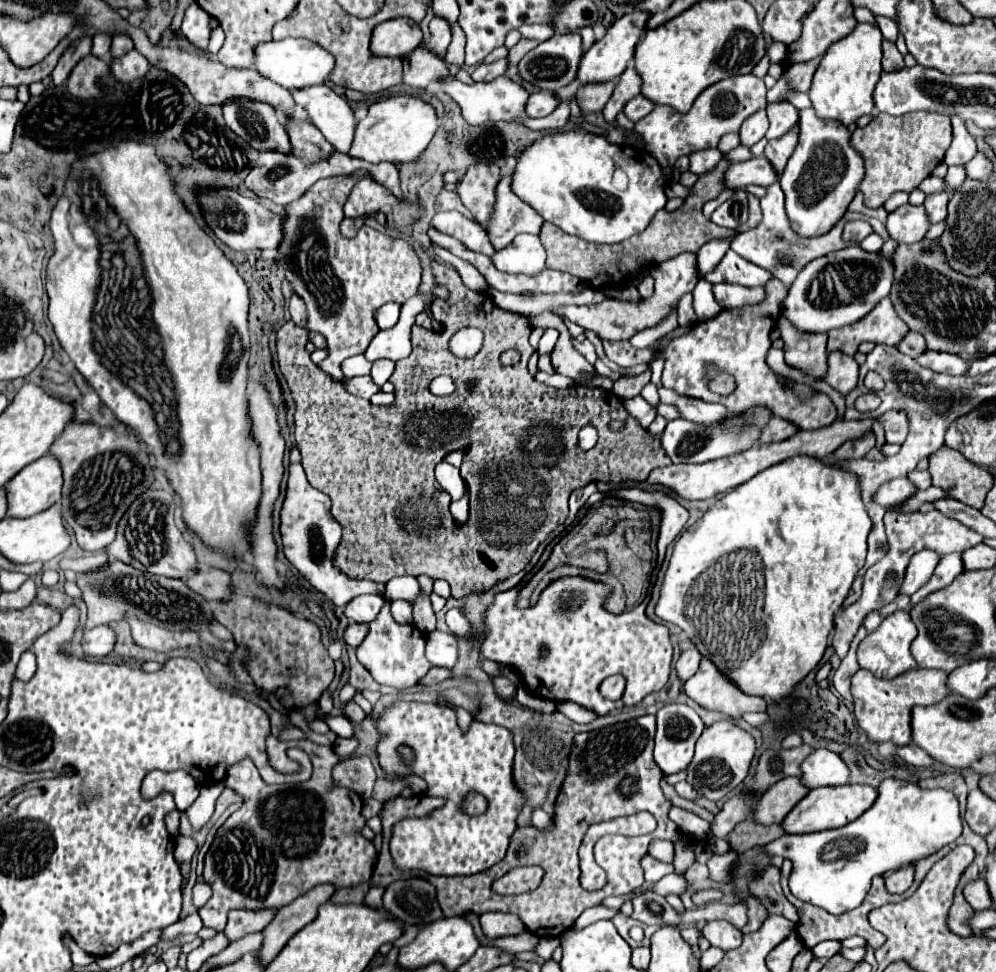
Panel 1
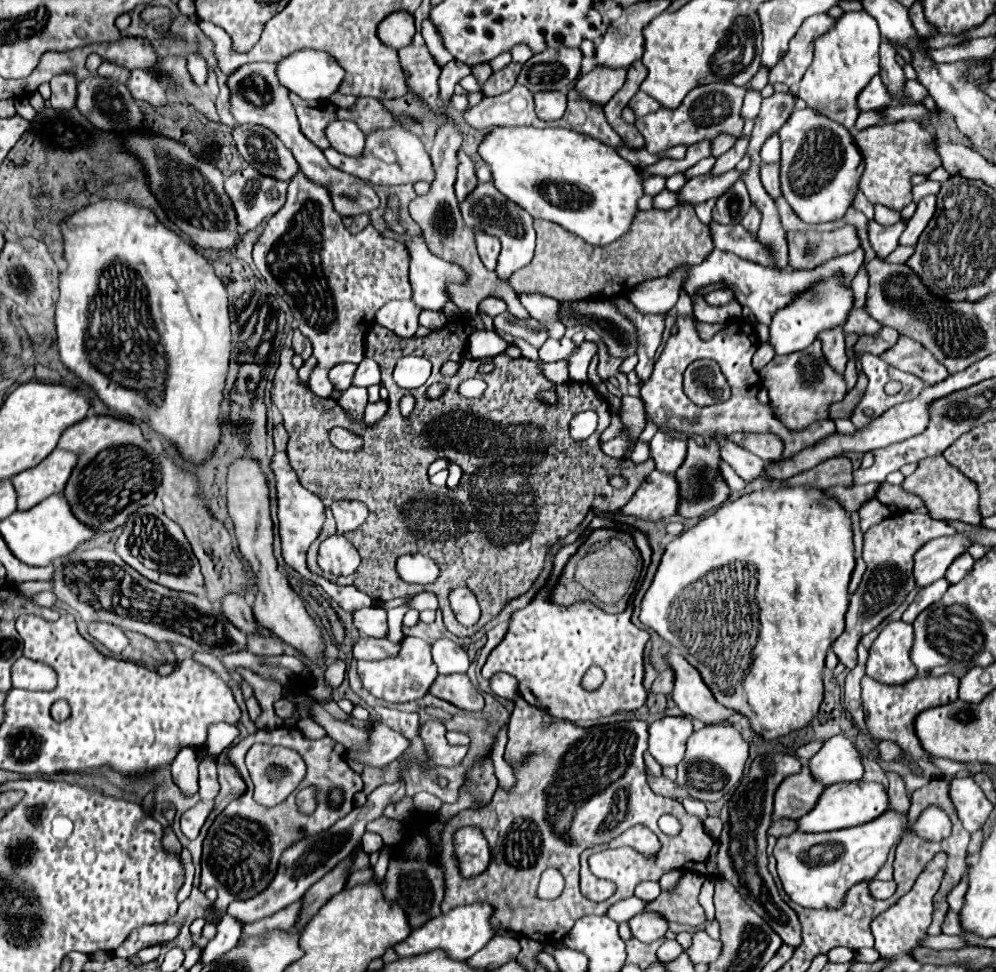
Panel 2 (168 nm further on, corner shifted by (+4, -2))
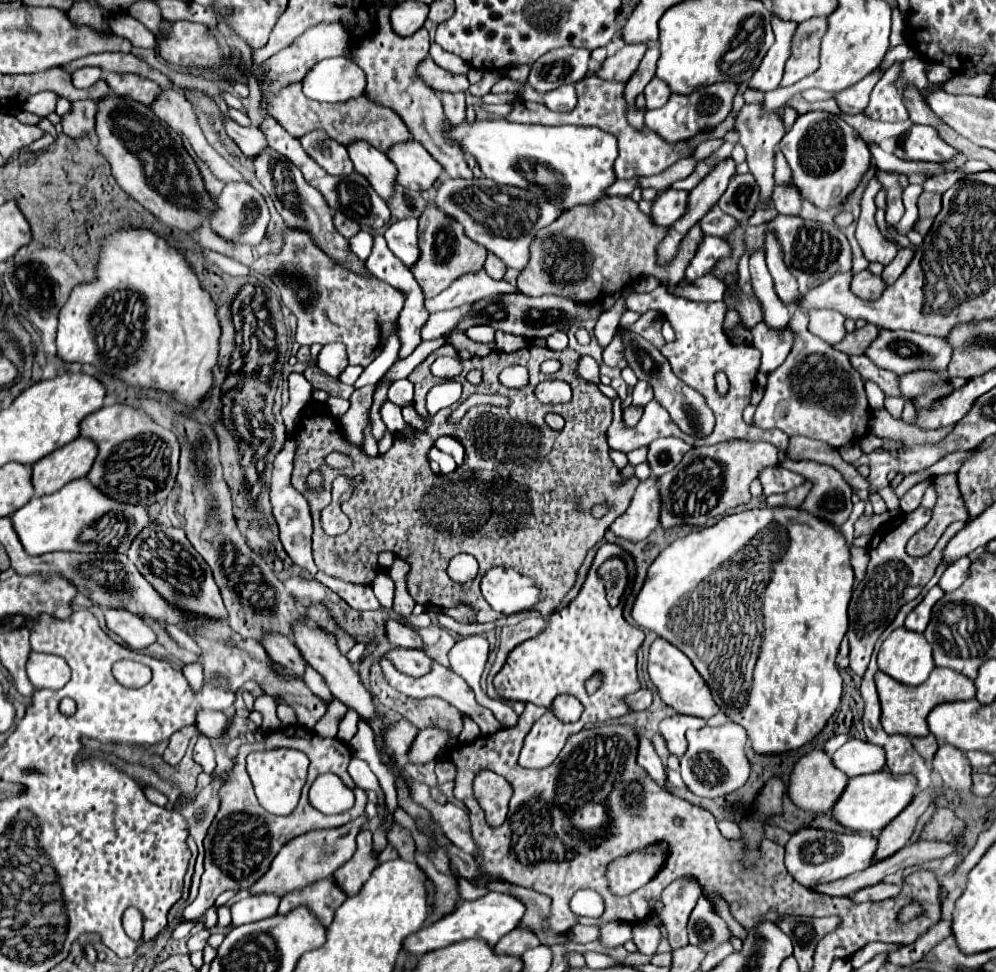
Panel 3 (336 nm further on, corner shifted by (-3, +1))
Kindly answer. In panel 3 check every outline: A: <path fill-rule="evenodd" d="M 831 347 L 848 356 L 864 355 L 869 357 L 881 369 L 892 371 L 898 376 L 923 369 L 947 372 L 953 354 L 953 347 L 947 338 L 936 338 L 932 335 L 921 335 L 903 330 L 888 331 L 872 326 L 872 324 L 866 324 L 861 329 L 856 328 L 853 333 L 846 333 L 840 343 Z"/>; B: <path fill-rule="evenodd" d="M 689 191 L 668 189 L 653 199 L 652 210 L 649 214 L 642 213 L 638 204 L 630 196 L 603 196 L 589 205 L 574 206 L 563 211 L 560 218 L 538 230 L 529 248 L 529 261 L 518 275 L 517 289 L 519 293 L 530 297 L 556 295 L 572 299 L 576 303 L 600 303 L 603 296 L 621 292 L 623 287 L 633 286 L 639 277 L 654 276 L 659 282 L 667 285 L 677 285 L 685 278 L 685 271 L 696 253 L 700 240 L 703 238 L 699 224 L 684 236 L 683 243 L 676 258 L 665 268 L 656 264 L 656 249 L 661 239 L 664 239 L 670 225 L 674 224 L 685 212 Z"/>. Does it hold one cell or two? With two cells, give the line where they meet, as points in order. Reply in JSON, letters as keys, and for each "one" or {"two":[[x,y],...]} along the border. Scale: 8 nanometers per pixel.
{"A":{"two":[[881,329],[864,349],[863,354]]},"B":{"two":[[649,214],[648,217],[657,225],[668,227]]}}

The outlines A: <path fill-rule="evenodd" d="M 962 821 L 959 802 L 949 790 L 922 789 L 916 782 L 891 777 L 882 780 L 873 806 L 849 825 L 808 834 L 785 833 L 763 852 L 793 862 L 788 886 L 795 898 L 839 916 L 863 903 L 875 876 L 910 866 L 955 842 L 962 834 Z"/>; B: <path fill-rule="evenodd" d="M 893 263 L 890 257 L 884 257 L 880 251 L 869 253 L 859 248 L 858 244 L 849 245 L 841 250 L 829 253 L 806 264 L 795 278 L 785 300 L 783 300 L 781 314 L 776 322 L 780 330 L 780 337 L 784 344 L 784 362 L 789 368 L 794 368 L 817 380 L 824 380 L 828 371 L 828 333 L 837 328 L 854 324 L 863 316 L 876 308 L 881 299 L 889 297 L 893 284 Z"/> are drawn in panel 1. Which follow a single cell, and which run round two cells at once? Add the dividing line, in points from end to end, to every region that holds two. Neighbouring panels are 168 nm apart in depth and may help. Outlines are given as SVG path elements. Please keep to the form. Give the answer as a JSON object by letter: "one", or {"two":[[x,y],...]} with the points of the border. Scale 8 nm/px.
{"A":"one","B":{"two":[[780,317],[783,316],[799,332],[827,333]]}}

